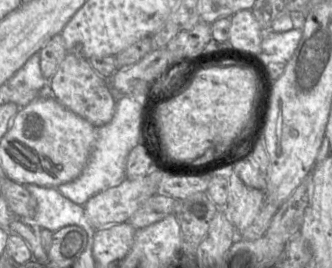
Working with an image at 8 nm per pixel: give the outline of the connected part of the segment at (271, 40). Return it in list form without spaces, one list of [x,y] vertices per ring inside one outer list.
[[[293,28],[286,32],[266,31],[259,54],[265,63],[287,63],[294,54],[302,37],[302,29]]]

